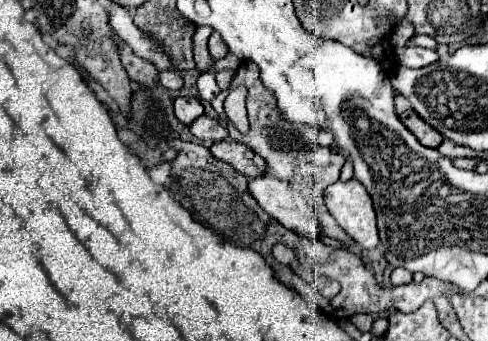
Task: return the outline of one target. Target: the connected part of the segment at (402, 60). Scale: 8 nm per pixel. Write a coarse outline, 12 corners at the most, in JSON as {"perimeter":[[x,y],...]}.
{"perimeter":[[415,47],[395,51],[399,65],[427,67],[439,59],[437,51]]}

